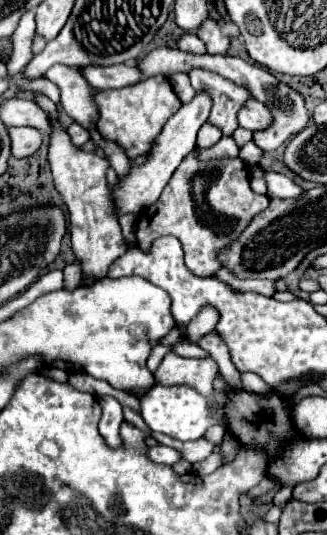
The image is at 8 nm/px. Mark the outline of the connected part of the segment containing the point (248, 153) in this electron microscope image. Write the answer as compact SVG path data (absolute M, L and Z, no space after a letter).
M253 141L246 143L239 151L239 158L248 166L255 166L259 163L263 151Z

